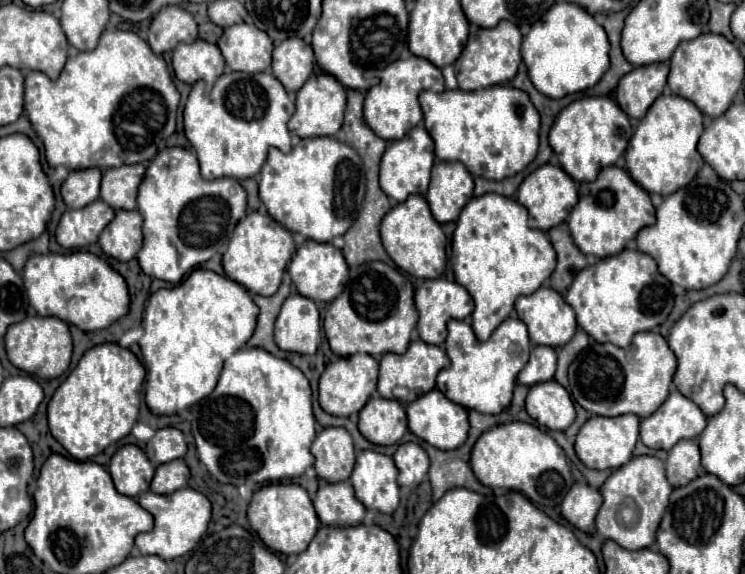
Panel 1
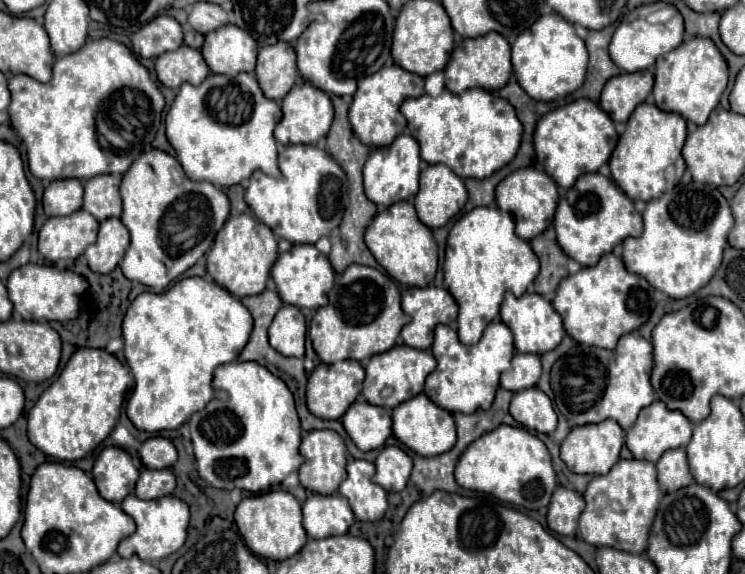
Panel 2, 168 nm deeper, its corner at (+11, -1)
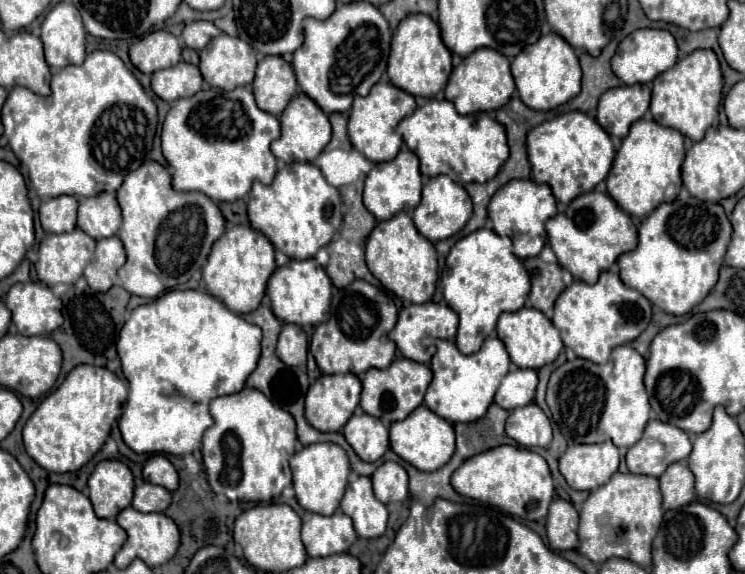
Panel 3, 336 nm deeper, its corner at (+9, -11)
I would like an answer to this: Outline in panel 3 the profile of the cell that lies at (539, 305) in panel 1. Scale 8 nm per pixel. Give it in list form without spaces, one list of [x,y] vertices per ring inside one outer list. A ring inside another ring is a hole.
[[[522,308],[518,312],[512,314],[502,314],[498,318],[498,326],[496,326],[498,338],[504,342],[510,360],[518,366],[518,368],[542,368],[546,364],[552,364],[560,350],[562,350],[562,340],[560,340],[560,332],[558,328],[536,308]]]

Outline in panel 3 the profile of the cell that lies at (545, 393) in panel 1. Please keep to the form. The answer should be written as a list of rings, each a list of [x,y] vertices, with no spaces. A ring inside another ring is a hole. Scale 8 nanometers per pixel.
[[[534,402],[510,412],[506,434],[524,448],[548,448],[552,442],[550,420]]]

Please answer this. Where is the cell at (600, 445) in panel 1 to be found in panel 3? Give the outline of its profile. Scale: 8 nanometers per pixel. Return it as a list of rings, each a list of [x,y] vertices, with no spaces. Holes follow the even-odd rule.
[[[612,442],[574,444],[560,456],[560,474],[574,490],[596,490],[618,470],[620,454]]]

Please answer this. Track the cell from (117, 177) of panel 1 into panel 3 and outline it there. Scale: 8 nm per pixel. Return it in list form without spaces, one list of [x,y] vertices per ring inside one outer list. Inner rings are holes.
[[[102,192],[92,198],[82,198],[78,206],[78,228],[82,228],[94,240],[110,238],[122,224],[122,212],[116,196]]]

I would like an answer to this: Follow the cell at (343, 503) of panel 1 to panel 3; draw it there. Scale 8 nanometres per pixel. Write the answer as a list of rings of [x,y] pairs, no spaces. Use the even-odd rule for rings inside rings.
[[[334,512],[332,516],[312,514],[310,520],[302,524],[302,542],[310,558],[324,558],[330,554],[348,552],[356,542],[356,532],[352,520],[344,512]]]

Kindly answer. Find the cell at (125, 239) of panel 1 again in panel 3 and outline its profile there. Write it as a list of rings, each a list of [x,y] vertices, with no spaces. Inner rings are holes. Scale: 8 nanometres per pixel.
[[[118,236],[98,240],[92,262],[84,270],[84,278],[94,292],[108,292],[116,280],[118,268],[126,262],[126,252]]]

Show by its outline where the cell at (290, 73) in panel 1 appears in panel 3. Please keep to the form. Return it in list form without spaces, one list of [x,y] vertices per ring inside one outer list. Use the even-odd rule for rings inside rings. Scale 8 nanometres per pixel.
[[[266,56],[258,68],[252,84],[252,92],[258,108],[280,116],[296,92],[296,76],[292,66],[282,60],[282,56]]]

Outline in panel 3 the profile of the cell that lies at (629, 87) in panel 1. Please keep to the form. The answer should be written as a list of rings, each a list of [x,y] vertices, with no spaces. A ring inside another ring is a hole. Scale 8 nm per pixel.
[[[650,84],[618,86],[606,90],[598,100],[596,120],[612,136],[624,138],[630,126],[640,120],[650,106]]]

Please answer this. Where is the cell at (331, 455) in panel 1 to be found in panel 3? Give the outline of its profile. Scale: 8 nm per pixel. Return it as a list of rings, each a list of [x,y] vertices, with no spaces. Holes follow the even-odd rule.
[[[332,442],[310,444],[290,458],[290,468],[292,468],[292,482],[294,482],[298,504],[304,510],[310,510],[322,516],[332,516],[338,510],[342,492],[346,490],[348,476],[350,476],[350,462],[346,452]]]

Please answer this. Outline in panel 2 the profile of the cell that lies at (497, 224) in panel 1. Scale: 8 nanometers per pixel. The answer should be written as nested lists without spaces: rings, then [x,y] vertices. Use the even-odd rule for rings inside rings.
[[[478,206],[466,212],[462,218],[456,220],[448,234],[448,262],[444,262],[444,284],[458,302],[458,338],[462,344],[476,344],[484,332],[484,328],[498,316],[500,302],[504,300],[506,292],[514,296],[522,296],[528,286],[534,282],[540,262],[536,262],[536,254],[532,254],[530,242],[518,238],[514,234],[514,218],[512,214],[500,210],[498,206]]]

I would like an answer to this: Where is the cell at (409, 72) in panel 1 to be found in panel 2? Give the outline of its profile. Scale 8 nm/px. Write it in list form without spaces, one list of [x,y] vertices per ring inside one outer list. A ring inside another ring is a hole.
[[[396,64],[382,66],[376,74],[360,78],[348,114],[354,134],[368,146],[388,146],[406,128],[406,118],[400,112],[400,104],[406,98],[418,98],[420,94],[424,94],[424,78]]]

